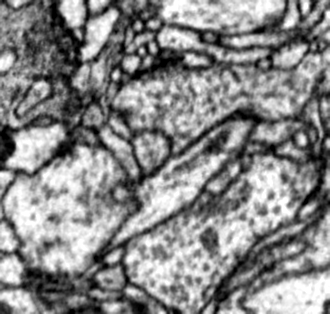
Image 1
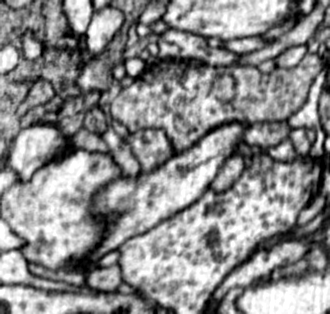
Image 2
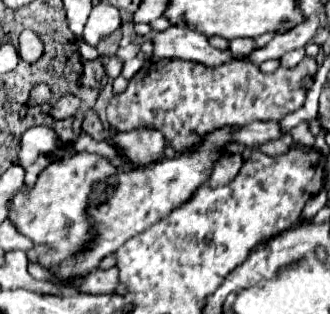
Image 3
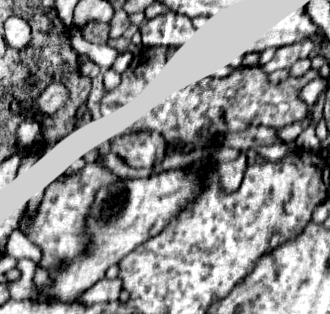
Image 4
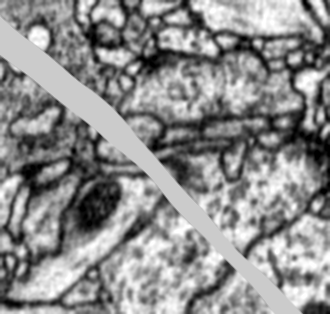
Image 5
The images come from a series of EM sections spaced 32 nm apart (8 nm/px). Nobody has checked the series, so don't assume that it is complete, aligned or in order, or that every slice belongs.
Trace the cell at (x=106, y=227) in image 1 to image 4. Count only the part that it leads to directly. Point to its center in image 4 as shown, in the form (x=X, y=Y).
(x=60, y=228)

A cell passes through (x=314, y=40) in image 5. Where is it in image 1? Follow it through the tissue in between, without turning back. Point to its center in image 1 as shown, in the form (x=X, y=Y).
(x=243, y=3)

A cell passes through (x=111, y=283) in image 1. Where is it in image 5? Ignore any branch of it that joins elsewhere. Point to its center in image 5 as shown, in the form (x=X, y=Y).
(x=87, y=292)

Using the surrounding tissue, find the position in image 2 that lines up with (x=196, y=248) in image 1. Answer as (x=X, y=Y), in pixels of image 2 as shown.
(x=199, y=245)

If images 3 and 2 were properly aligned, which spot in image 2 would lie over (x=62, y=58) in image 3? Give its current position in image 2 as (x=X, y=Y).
(x=64, y=58)

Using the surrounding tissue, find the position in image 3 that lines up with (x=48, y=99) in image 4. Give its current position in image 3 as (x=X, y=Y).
(x=56, y=109)

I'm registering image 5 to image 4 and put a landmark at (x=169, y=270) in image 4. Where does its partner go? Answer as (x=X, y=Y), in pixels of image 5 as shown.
(x=155, y=268)

